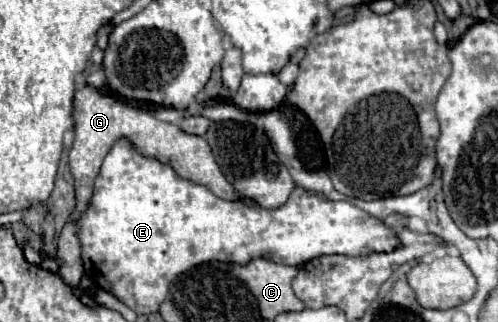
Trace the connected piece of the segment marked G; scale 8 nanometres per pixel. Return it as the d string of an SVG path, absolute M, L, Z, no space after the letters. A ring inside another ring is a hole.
M82 87L80 91L76 91L72 117L74 117L76 139L70 149L70 171L74 175L76 207L60 233L58 253L56 253L58 261L60 261L58 273L64 279L64 283L68 283L68 285L72 285L72 269L82 269L80 239L78 239L80 215L88 209L88 203L92 199L92 183L100 171L104 155L108 155L108 151L112 149L112 143L116 143L116 139L122 139L122 137L132 139L132 145L136 147L136 151L140 151L140 155L156 157L156 159L160 159L160 163L168 163L182 179L188 179L192 183L200 183L200 185L208 187L216 197L240 199L240 195L234 191L234 187L224 179L206 139L198 137L198 135L188 135L182 129L178 129L176 125L156 119L150 109L138 109L124 101L118 101L112 95L102 95L98 89Z

